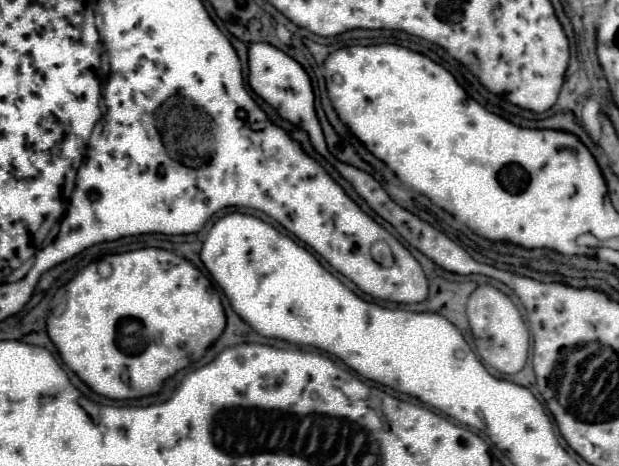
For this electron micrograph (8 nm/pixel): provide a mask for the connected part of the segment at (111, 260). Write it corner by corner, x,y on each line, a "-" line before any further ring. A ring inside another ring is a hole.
139,249
139,251
129,251
129,253
109,254
99,259
91,265
87,265
83,271
79,271
65,287
61,287
51,303
51,315
46,321
47,333
49,339
55,346
57,353
62,359
62,367
69,376
69,371
75,373
81,381
85,381
95,393
105,395
109,399
137,399
137,397
147,397
153,393
159,393
163,383
173,377
177,371
189,367
193,361
201,359
205,355
205,351
221,337
223,329
225,329
225,311
221,305
221,299
217,295
217,291
213,289
211,281
197,269
193,267
187,259
175,255
173,251
165,251
165,249

